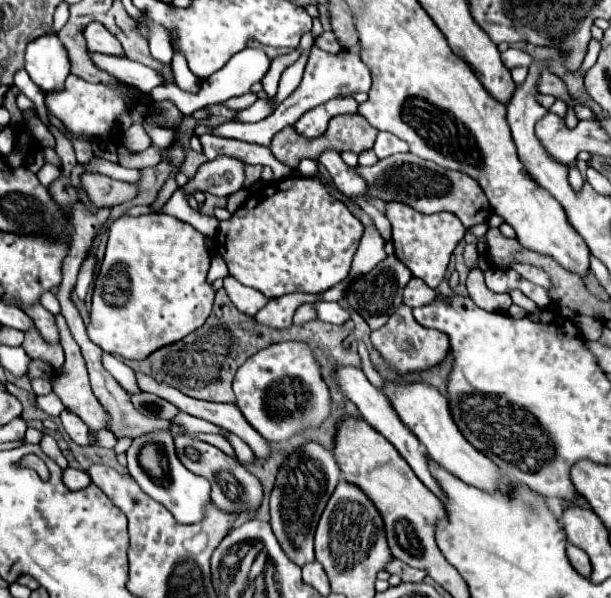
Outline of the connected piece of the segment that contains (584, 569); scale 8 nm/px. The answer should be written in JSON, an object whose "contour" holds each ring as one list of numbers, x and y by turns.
{"contour":[[567,543,567,557,569,557,571,565,575,565,575,571,579,571,579,575,583,575,583,577,591,575,591,563,589,563,589,557,585,551]]}

